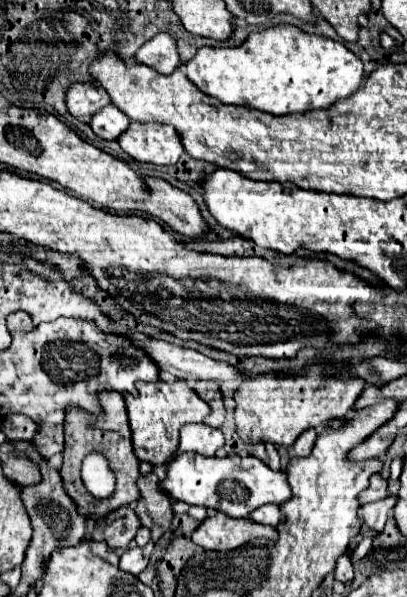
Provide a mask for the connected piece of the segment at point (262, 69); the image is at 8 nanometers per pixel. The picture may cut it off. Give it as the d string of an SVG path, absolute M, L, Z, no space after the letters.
M276 24L248 34L240 46L204 46L186 62L186 76L206 94L226 104L242 104L268 114L292 114L330 106L362 86L364 64L344 44L308 34L292 24Z

